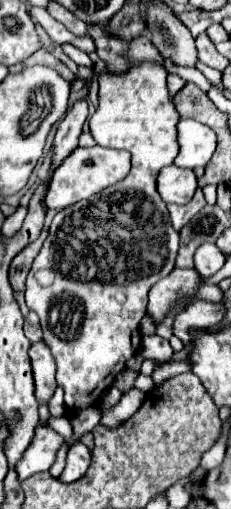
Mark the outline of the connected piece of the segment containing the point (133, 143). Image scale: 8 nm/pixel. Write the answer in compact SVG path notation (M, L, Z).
M152 62L132 66L122 74L98 74L100 104L90 118L90 132L100 146L128 150L132 154L132 170L122 182L84 202L76 202L54 216L50 234L26 278L26 304L40 318L44 342L56 358L56 380L64 390L64 404L72 412L100 406L100 396L112 386L116 374L124 370L126 360L140 348L142 334L138 328L146 314L148 290L174 268L180 238L172 228L166 204L156 190L160 168L170 166L178 156L176 124L180 114L176 112L166 88L166 76L168 72L160 64Z

